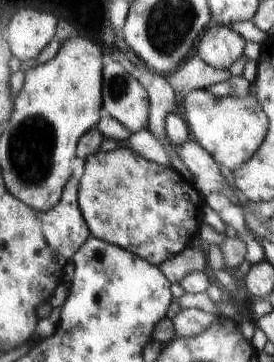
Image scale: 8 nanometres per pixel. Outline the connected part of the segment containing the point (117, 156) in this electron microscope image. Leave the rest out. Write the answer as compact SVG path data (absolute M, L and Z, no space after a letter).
M118 147L112 152L100 150L86 158L84 175L78 184L77 200L91 237L120 246L156 267L186 250L199 234L203 202L194 186L178 176L178 172L172 168L150 162L130 148Z

